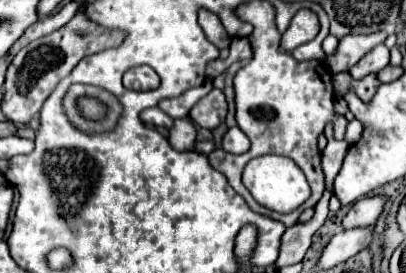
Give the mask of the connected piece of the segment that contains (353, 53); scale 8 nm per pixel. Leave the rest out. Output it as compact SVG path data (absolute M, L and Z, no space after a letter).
M378 31L372 35L346 35L340 39L334 55L326 57L326 63L332 73L348 71L352 65L356 65L374 45L384 43L386 31Z

